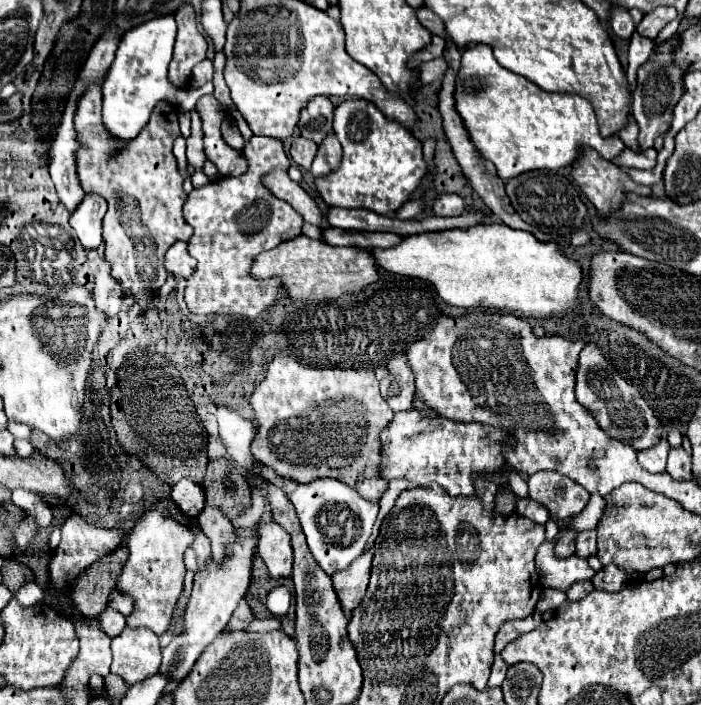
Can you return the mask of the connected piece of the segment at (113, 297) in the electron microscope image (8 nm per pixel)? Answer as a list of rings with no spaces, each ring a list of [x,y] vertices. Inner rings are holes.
[[[101,260],[99,270],[95,274],[95,288],[93,298],[99,310],[107,314],[107,318],[113,318],[123,302],[123,290],[121,284],[111,276],[111,264],[107,260]]]

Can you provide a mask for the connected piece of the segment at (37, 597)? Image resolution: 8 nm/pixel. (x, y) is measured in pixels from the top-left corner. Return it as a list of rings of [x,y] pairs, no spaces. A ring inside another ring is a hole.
[[[31,582],[31,584],[25,584],[25,586],[15,594],[15,600],[21,602],[23,606],[31,606],[31,604],[37,604],[37,602],[43,600],[43,592],[41,592],[41,588],[39,588],[35,582]]]

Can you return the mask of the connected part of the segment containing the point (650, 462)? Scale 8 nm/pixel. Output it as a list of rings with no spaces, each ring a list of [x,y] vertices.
[[[663,438],[653,448],[637,452],[637,460],[649,472],[663,472],[667,466],[667,454],[669,454],[669,442]]]

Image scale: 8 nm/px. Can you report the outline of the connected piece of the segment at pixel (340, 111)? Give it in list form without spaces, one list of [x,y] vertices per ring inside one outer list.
[[[363,98],[343,100],[335,108],[333,130],[343,146],[343,158],[335,172],[315,178],[315,190],[323,202],[341,208],[363,208],[395,218],[397,210],[411,200],[411,194],[427,176],[421,140]]]

